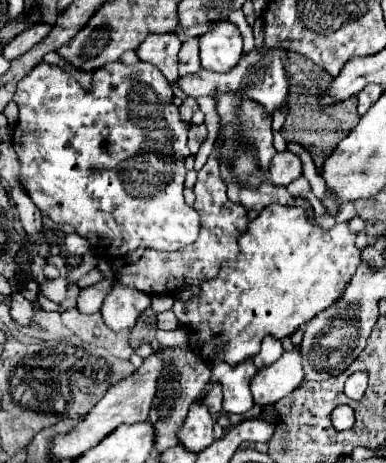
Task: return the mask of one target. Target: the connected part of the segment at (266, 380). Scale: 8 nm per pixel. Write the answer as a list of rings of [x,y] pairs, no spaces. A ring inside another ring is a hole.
[[[294,348],[292,352],[284,352],[274,366],[268,366],[262,372],[256,372],[252,378],[252,394],[254,404],[266,408],[274,406],[280,398],[294,392],[304,380],[302,362],[300,362],[300,348]]]

